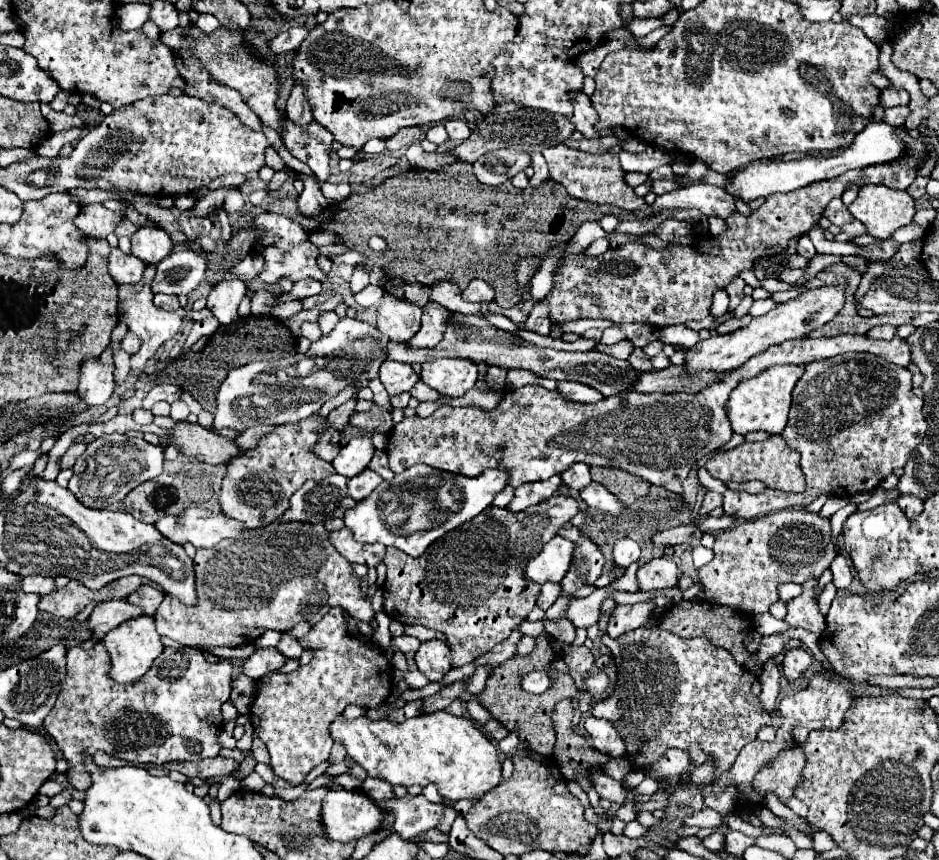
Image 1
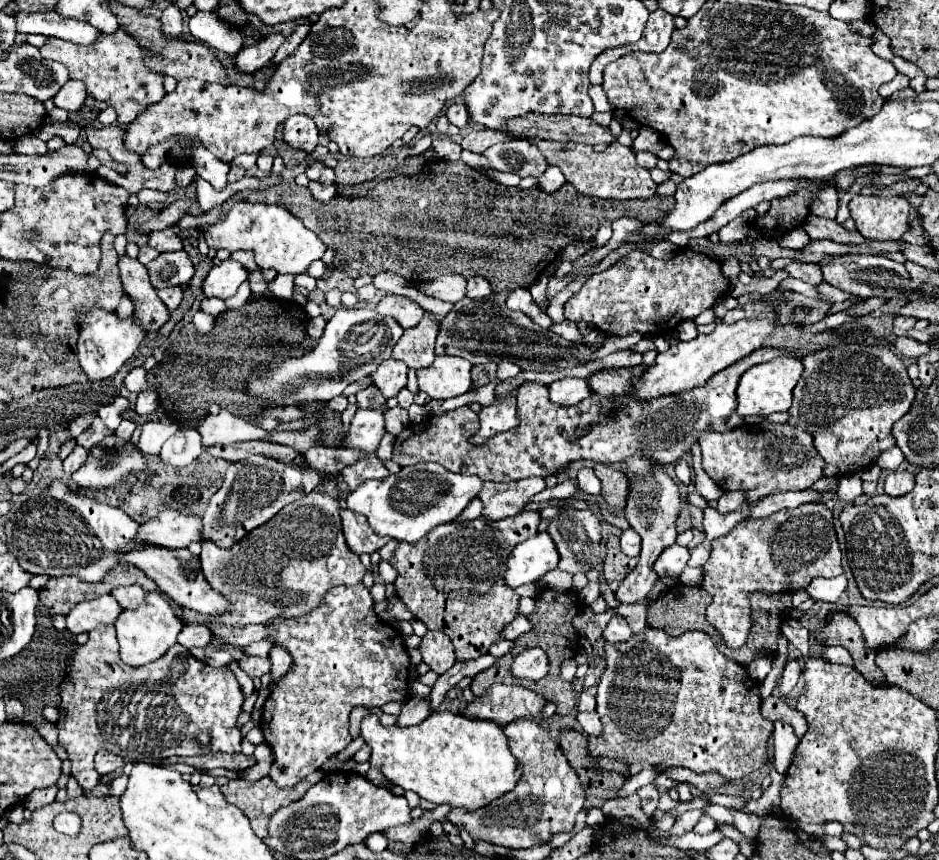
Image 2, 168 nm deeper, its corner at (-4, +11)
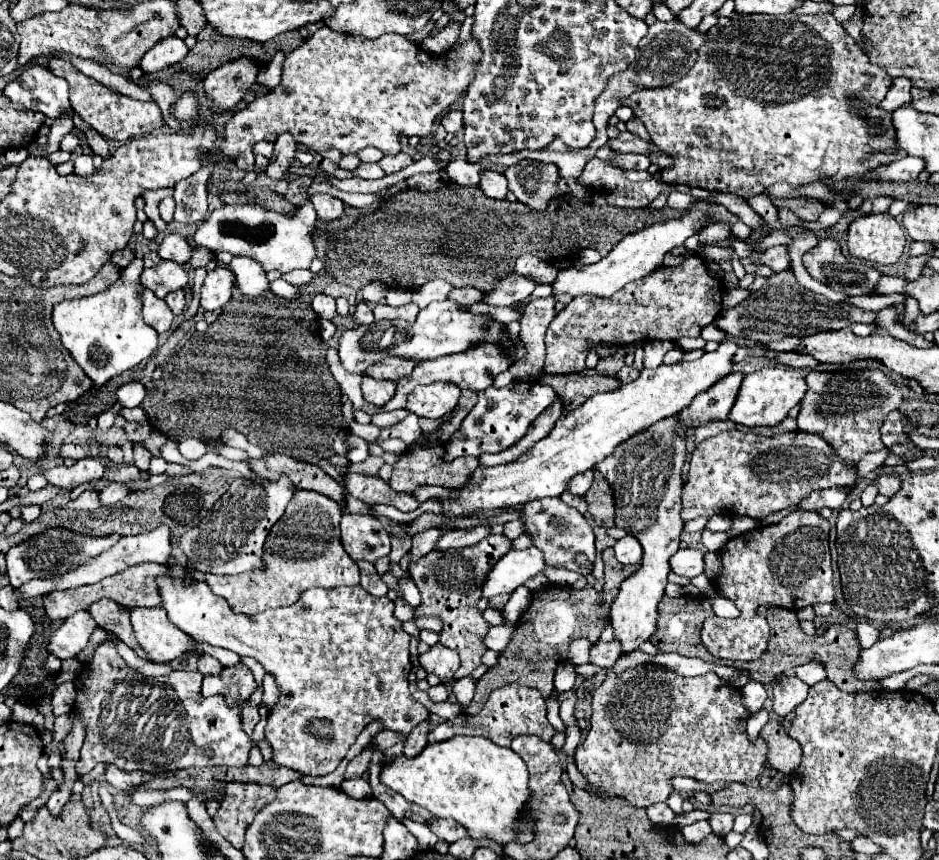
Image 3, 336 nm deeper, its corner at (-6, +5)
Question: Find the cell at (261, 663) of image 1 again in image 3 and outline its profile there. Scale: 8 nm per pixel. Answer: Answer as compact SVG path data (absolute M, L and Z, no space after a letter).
M244 663L224 667L218 675L208 675L202 681L202 697L222 695L226 705L238 705L250 699L256 691L256 681Z

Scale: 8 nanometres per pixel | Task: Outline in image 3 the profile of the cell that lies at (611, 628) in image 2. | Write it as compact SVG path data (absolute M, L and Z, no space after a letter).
M598 641L592 645L592 649L590 649L590 663L592 665L608 669L616 661L618 661L618 645L614 645L614 641L610 641L610 643Z

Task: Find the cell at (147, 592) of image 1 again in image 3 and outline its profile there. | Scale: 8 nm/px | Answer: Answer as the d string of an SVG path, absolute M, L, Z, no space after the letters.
M100 599L100 601L96 601L96 603L92 603L88 607L88 613L90 613L90 617L94 617L94 621L96 621L96 625L100 629L112 631L128 647L132 647L138 653L138 657L150 661L150 657L144 653L144 649L134 639L134 631L132 631L132 625L130 625L130 615L128 615L130 611L128 609L120 607L118 603L114 603L110 599Z

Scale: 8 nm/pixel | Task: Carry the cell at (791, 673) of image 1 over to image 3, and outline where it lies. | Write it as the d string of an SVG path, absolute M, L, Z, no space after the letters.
M782 677L774 683L774 703L772 711L780 717L786 717L794 707L806 697L808 685L798 677Z

